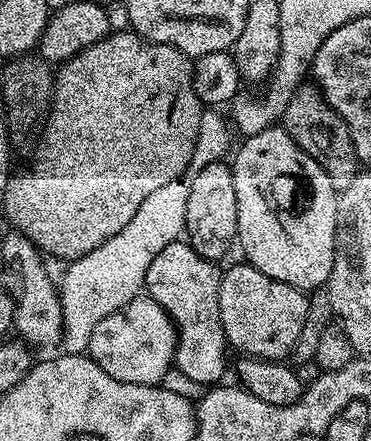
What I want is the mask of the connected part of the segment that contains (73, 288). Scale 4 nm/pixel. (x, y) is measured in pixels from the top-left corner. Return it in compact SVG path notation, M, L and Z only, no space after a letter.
M212 107L205 108L205 111L202 113L201 122L198 123L198 138L195 140L194 154L191 155L190 163L187 165L187 169L182 176L171 183L166 183L165 186L158 187L158 189L142 203L137 214L134 215L133 219L130 219L130 223L128 223L122 231L118 232L117 235L114 235L113 239L108 239L106 243L95 248L94 251L88 255L71 262L65 268L67 270L62 277L62 281L60 279L59 286L64 325L62 347L65 352L78 355L85 354L88 350L94 327L96 327L102 319L113 314L114 311L120 310L126 303L141 294L141 291L144 289L146 270L150 267L151 260L162 251L163 247L168 246L169 243L177 240L184 233L186 200L187 196L190 195L194 175L198 175L198 171L200 171L202 167L206 167L206 164L223 160L226 157L225 154L230 145L230 135L232 136L232 131L229 122L225 116L223 118L219 113L221 113L219 110Z

